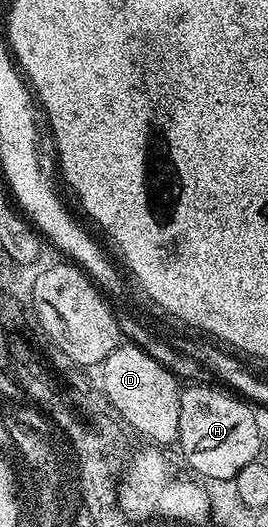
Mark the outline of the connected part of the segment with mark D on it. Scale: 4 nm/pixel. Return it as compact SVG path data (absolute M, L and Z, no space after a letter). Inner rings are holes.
M119 345L100 364L101 387L109 398L113 411L136 423L145 434L161 439L166 445L178 442L179 405L182 388L179 379L159 361L153 360L143 348L134 345Z

